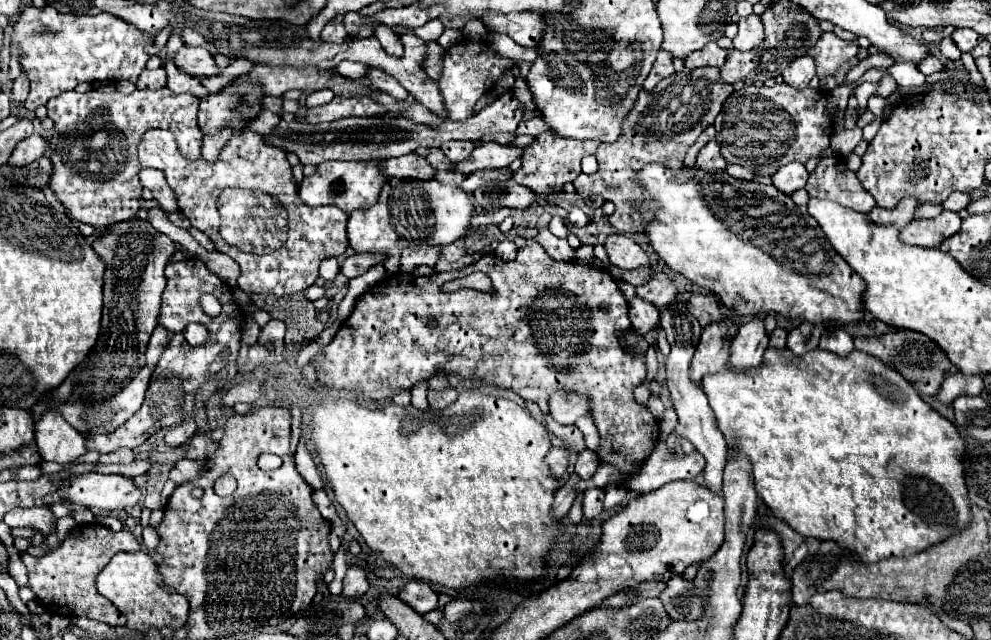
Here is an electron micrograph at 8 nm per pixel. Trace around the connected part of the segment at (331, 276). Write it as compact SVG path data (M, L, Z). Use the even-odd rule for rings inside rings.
M325 258L321 262L321 278L325 280L335 280L335 276L339 274L339 266L337 266L337 260L335 258Z

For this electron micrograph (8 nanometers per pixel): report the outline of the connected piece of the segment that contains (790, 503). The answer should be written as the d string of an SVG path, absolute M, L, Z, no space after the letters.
M768 347L763 355L763 364L759 370L749 370L747 374L739 374L735 370L723 370L717 374L707 374L703 378L703 392L709 398L709 404L715 412L719 430L723 432L729 444L737 438L737 450L749 456L753 464L753 478L755 490L765 500L765 504L773 510L777 518L787 522L795 532L805 538L817 540L833 540L845 550L857 554L865 564L873 564L891 556L911 556L923 552L967 528L971 522L971 504L967 496L965 472L963 472L963 458L965 458L965 440L957 432L957 428L935 412L919 394L917 390L893 368L885 366L875 356L853 350L847 356L837 356L825 350L811 350L803 358L795 358L788 348L782 350Z

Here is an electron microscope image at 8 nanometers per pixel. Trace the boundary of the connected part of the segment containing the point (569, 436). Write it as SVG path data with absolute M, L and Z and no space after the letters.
M545 414L545 422L547 422L547 428L557 438L561 438L569 450L573 450L573 452L583 452L585 450L583 434L581 434L581 430L575 424L559 424L549 414Z

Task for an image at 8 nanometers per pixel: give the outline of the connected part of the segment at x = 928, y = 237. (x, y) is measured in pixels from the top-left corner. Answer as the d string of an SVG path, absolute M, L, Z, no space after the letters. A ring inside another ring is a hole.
M945 210L933 220L913 220L899 232L899 238L901 242L911 246L937 248L945 238L959 232L959 228L961 228L959 214Z

